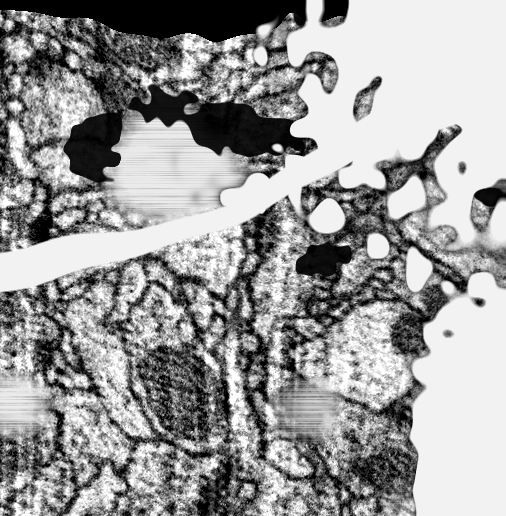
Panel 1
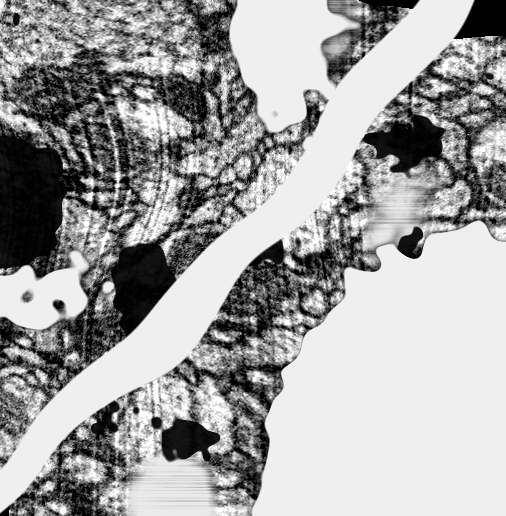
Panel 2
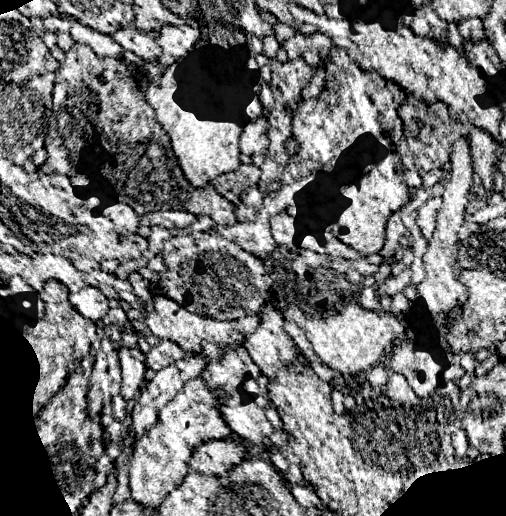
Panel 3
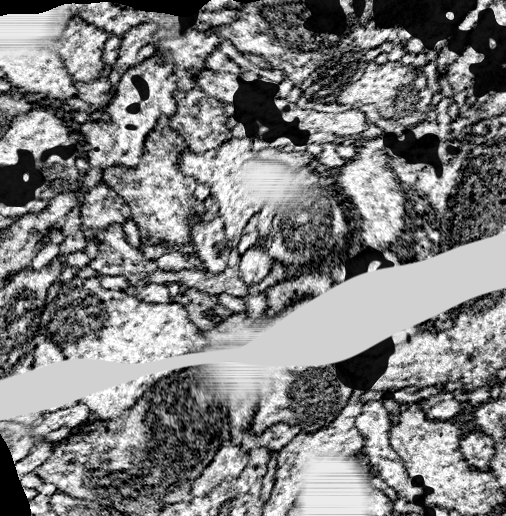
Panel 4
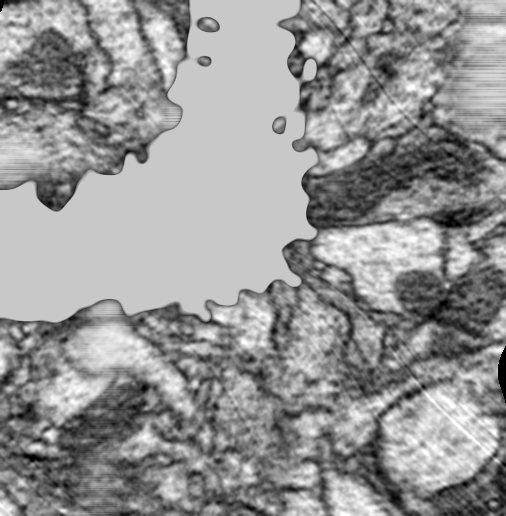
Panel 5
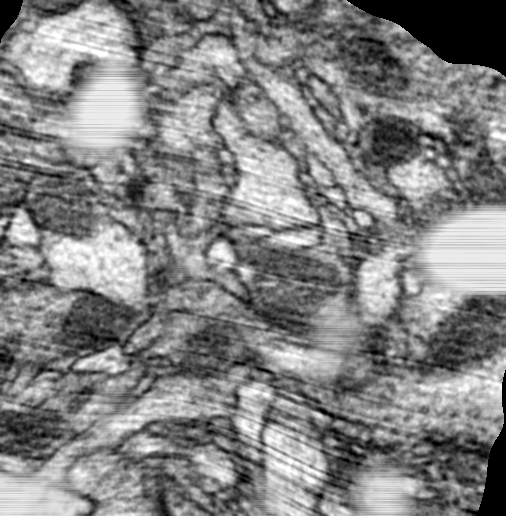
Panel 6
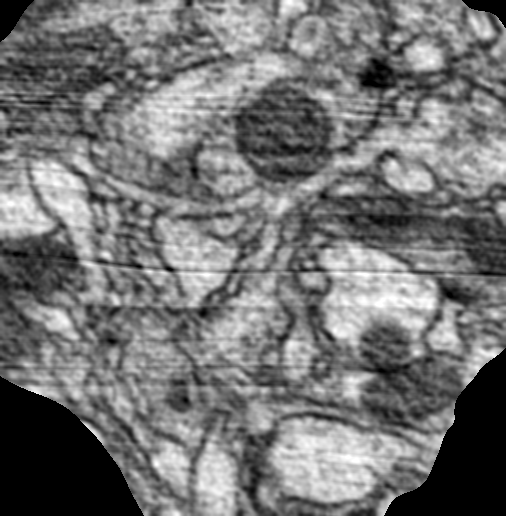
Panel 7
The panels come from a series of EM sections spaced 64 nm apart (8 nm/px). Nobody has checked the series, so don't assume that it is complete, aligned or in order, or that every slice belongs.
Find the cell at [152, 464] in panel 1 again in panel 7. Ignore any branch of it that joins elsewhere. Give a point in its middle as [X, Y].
[345, 44]

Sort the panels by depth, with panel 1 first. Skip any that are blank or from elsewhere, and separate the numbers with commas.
1, 7, 5, 3, 4, 6, 2

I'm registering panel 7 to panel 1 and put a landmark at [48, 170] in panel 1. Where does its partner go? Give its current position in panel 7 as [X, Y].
[48, 162]

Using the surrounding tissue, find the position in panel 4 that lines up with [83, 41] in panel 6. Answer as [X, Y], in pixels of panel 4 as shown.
[35, 147]

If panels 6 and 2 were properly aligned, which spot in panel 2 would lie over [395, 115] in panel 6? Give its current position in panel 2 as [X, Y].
[187, 72]

